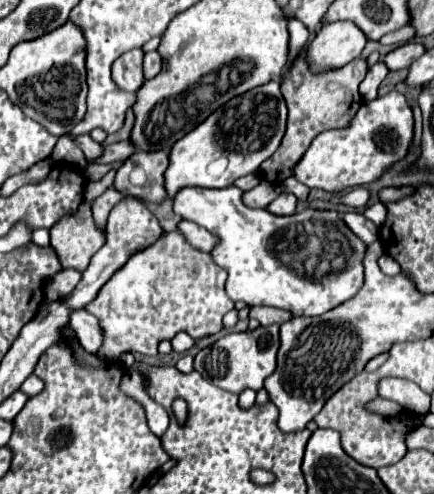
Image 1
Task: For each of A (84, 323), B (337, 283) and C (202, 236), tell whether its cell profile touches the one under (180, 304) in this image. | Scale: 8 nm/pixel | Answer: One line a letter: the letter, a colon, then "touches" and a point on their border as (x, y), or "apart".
A: touches (100, 325)
B: touches (225, 279)
C: touches (192, 243)

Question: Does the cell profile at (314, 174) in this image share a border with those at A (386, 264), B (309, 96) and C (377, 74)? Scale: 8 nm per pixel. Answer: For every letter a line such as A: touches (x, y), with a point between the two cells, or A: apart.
A: apart
B: touches (321, 133)
C: touches (371, 99)

